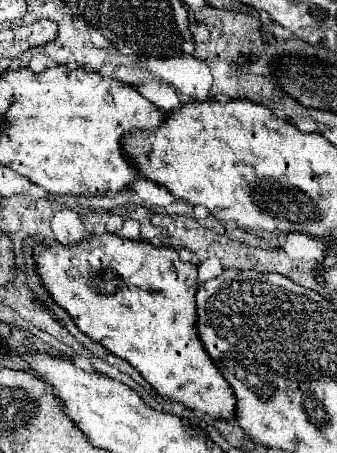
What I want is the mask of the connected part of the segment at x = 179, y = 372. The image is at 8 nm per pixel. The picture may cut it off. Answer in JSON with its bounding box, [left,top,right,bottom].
[33,234,235,420]

